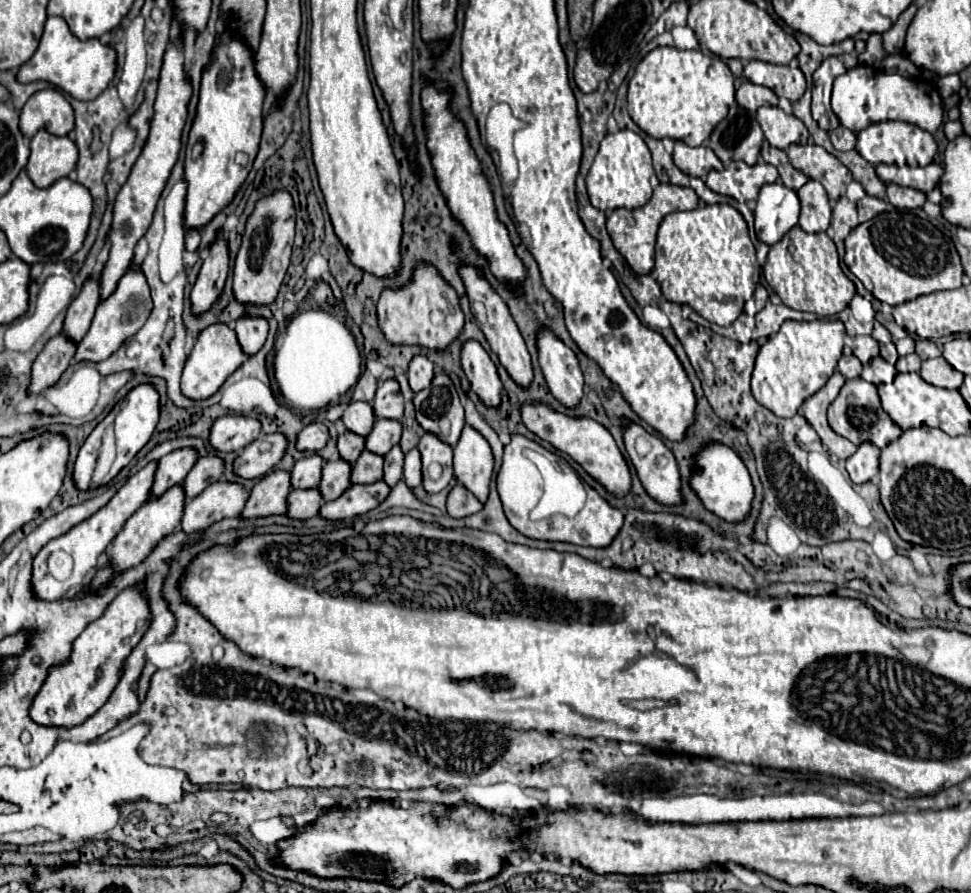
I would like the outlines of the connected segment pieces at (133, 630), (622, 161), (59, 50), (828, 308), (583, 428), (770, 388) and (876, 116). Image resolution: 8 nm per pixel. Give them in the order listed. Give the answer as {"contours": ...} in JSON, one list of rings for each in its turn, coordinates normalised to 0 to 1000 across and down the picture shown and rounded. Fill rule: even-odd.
{"contours":[[[[148,651],[124,662],[107,689],[80,711],[72,738],[49,749],[39,778],[33,783],[31,805],[45,814],[78,814],[97,801],[109,787],[113,774],[117,774],[117,765],[126,758],[126,742],[130,742],[130,733],[144,720],[150,702],[154,702],[154,693],[157,684],[152,666],[148,664]]],[[[641,144],[636,149],[626,149],[620,156],[616,174],[604,196],[608,227],[618,236],[636,234],[636,232],[645,232],[645,234],[661,232],[671,221],[671,207],[669,207],[671,196],[674,189],[671,189],[669,167],[665,165],[663,156],[657,149],[647,144]]],[[[49,19],[41,53],[33,62],[33,66],[21,75],[19,91],[21,93],[51,91],[54,95],[66,100],[76,111],[93,113],[99,111],[115,93],[117,84],[119,84],[119,57],[113,50],[107,50],[101,44],[82,46],[72,37],[64,19]]],[[[822,252],[793,277],[787,310],[807,342],[820,348],[834,348],[844,355],[863,353],[882,330],[880,317],[865,301],[859,270],[851,261],[828,261]]],[[[540,454],[538,456],[538,474],[552,485],[556,492],[568,496],[575,505],[585,507],[610,536],[614,536],[626,552],[634,557],[645,557],[651,548],[651,530],[649,523],[634,501],[630,487],[610,469],[587,469],[564,454]]],[[[809,359],[803,371],[793,377],[781,393],[773,422],[777,447],[793,458],[799,467],[818,467],[824,454],[851,431],[867,400],[869,364],[865,359]]],[[[894,73],[873,77],[869,84],[859,88],[857,122],[865,138],[880,149],[906,135],[933,135],[962,149],[972,133],[970,111],[960,93],[935,88],[929,84],[915,84],[908,80],[900,80]]]]}

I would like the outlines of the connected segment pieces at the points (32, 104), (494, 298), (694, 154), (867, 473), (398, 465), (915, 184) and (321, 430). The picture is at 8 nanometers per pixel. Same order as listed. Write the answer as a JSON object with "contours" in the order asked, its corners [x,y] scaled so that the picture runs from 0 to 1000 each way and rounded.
{"contours":[[[[58,100],[35,104],[21,127],[21,147],[27,153],[35,153],[41,144],[60,153],[76,144],[76,122]]],[[[476,299],[474,301],[474,308],[478,312],[478,319],[480,319],[480,326],[482,326],[482,333],[484,333],[484,339],[486,339],[486,346],[490,351],[490,357],[492,357],[492,366],[496,368],[496,373],[501,375],[507,393],[511,398],[515,398],[515,406],[519,409],[519,413],[523,415],[523,420],[529,424],[529,429],[538,436],[544,436],[550,427],[550,415],[548,415],[548,404],[546,404],[546,395],[542,391],[542,384],[527,357],[527,353],[523,351],[523,344],[521,339],[507,326],[507,321],[503,319],[501,312],[496,312],[492,308],[492,303],[488,299]]],[[[696,158],[694,162],[694,183],[700,191],[704,191],[711,198],[721,198],[725,200],[729,196],[729,191],[737,189],[744,191],[744,180],[735,174],[735,169],[731,165],[709,165],[704,158]]],[[[888,496],[884,505],[871,514],[871,527],[880,541],[894,541],[904,532],[906,503],[898,496]]],[[[406,498],[395,510],[395,539],[400,545],[406,545],[414,536],[414,518],[416,518],[416,507],[412,505],[410,498]]],[[[958,183],[954,187],[925,187],[925,185],[902,185],[902,196],[910,205],[923,205],[931,209],[945,212],[950,216],[958,216],[970,200],[970,187]]],[[[332,474],[315,476],[305,489],[307,505],[330,505],[338,496],[338,480]]]]}

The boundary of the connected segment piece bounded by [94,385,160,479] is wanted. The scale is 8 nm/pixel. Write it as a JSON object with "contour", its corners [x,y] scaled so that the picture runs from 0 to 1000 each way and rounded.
{"contour":[[[142,431],[138,433],[126,449],[122,449],[117,454],[117,458],[107,467],[107,471],[97,480],[97,483],[105,483],[109,476],[117,476],[117,485],[119,485],[119,516],[111,530],[113,536],[117,536],[126,525],[128,521],[132,521],[140,507],[154,494],[157,485],[159,485],[159,478],[163,474],[163,440],[159,438],[157,431]]]}

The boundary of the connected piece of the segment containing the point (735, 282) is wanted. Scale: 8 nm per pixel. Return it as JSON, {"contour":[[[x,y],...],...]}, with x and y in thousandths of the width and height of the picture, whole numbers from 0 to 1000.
{"contour":[[[744,227],[727,230],[723,234],[713,236],[694,236],[684,243],[675,274],[674,308],[688,337],[711,342],[727,359],[750,366],[760,357],[766,346],[766,339],[775,331],[783,314],[784,298],[780,293],[779,279],[770,265],[766,243],[756,232]]]}

